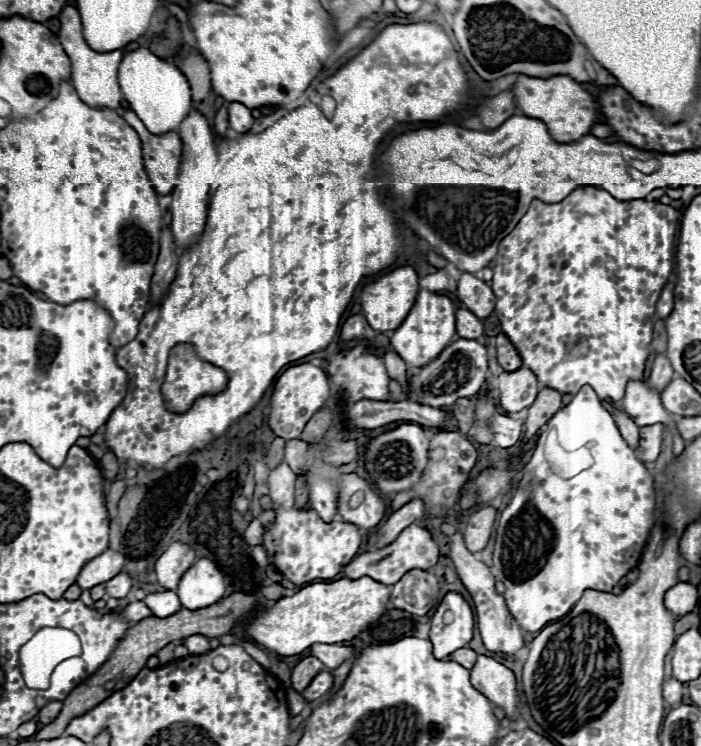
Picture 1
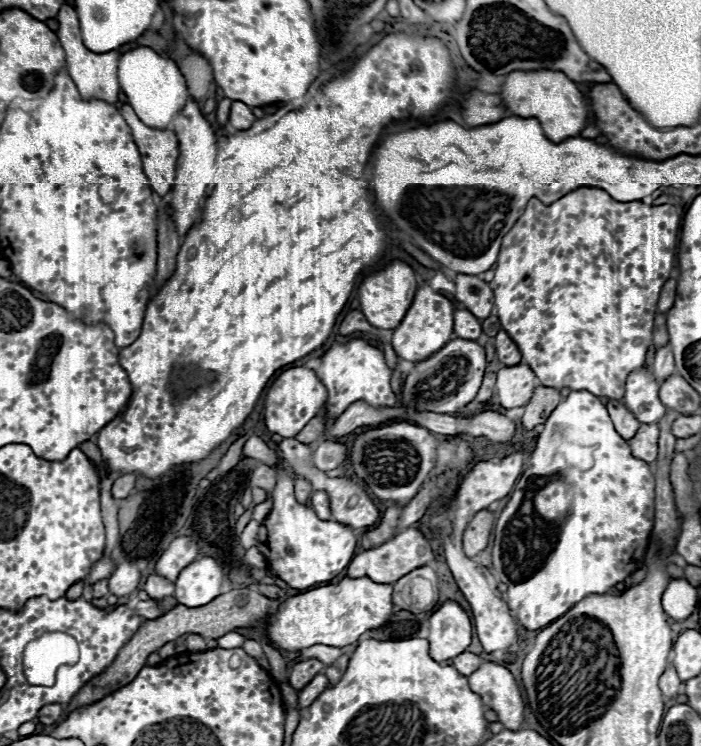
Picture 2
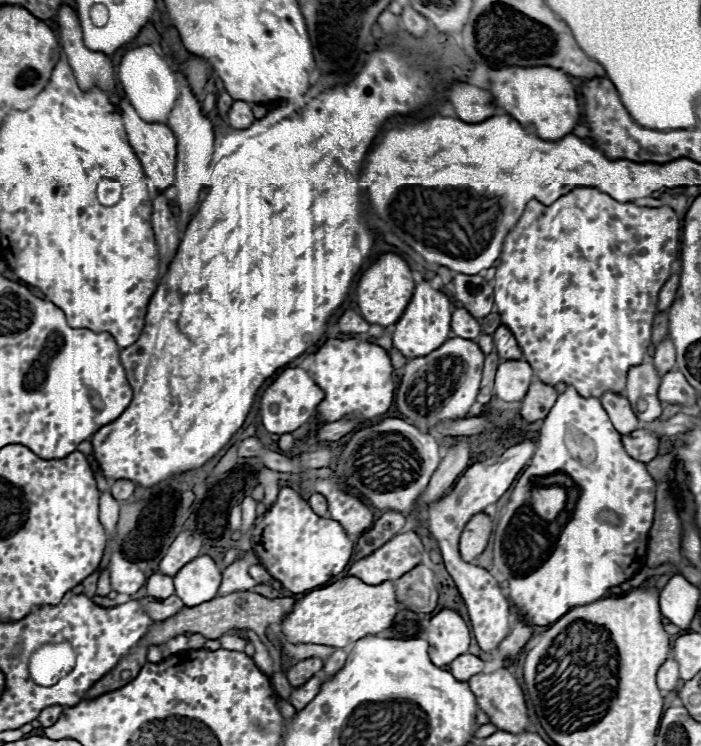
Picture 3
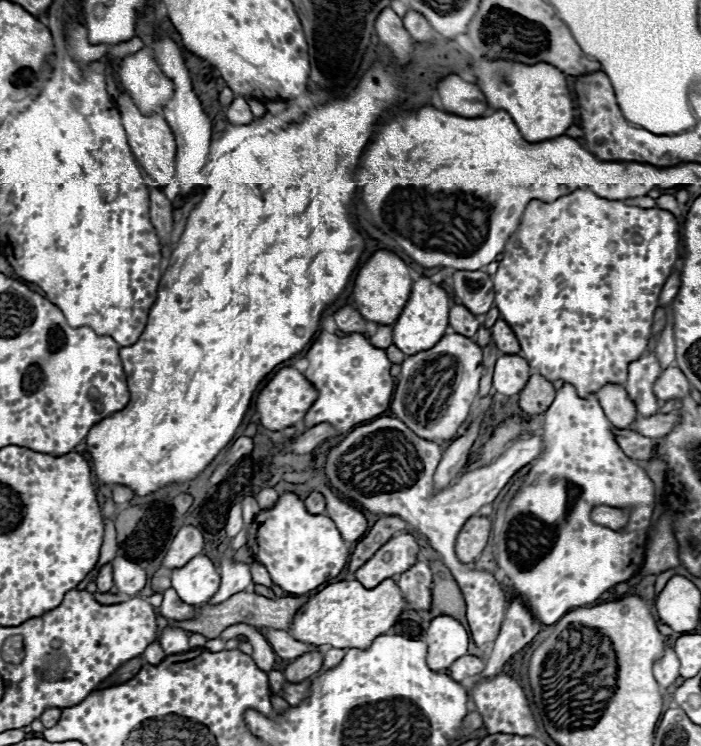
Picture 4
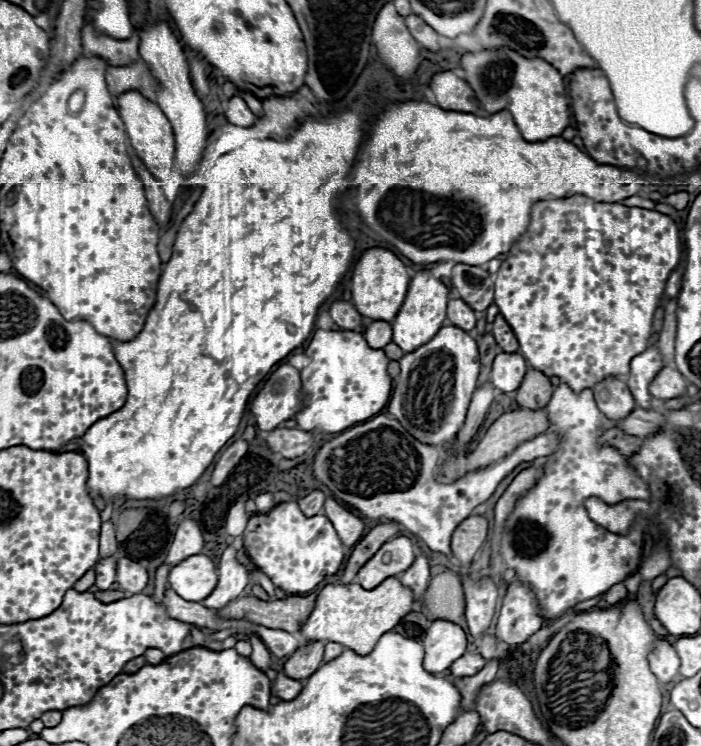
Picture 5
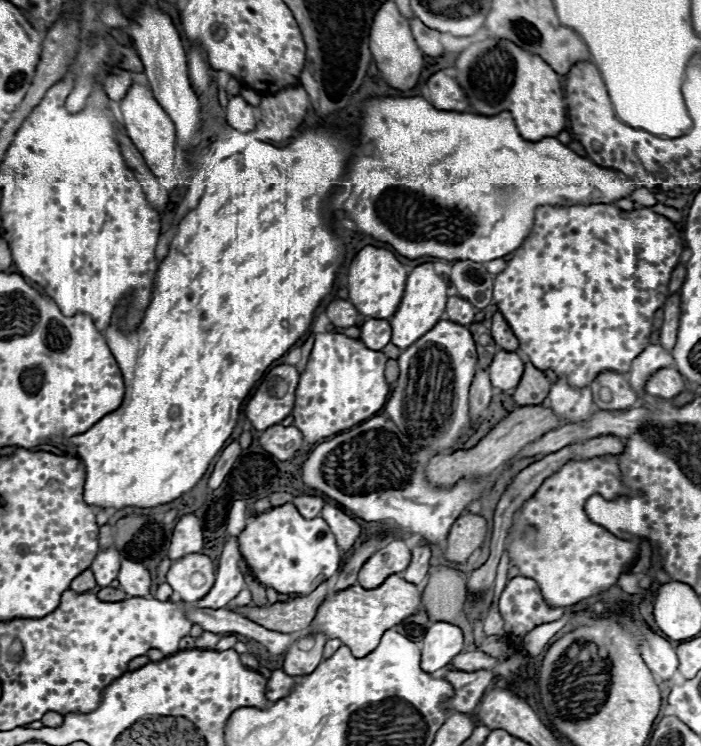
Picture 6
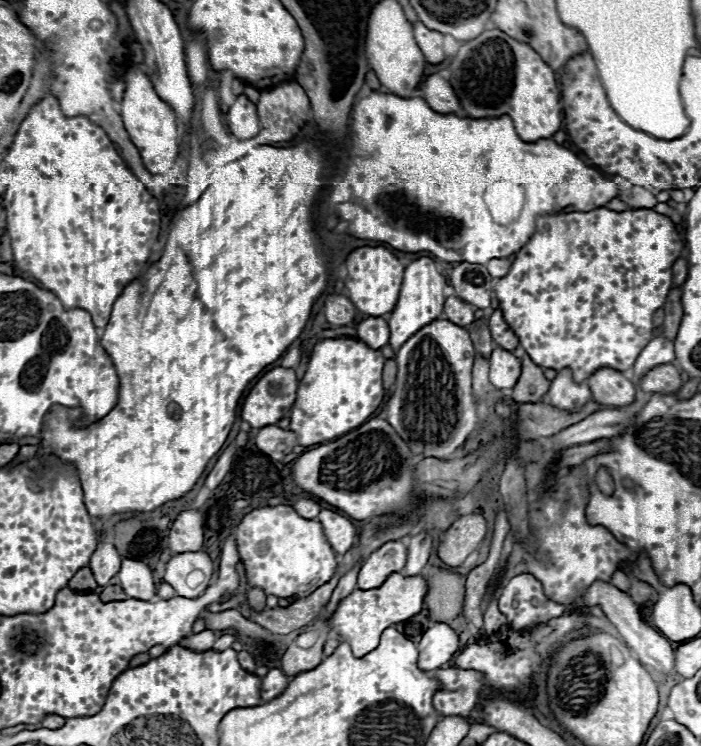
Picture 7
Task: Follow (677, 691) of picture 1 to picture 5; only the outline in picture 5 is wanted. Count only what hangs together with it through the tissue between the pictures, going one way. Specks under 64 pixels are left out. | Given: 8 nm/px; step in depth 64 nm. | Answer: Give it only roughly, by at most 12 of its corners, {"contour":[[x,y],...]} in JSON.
{"contour":[[656,640],[648,664],[662,684],[678,674],[680,658],[670,642]]}

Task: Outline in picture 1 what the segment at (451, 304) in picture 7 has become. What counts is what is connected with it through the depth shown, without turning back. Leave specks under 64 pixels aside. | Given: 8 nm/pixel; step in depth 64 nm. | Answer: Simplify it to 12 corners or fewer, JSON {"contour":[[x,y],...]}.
{"contour":[[470,310],[456,312],[460,338],[482,336],[482,320]]}

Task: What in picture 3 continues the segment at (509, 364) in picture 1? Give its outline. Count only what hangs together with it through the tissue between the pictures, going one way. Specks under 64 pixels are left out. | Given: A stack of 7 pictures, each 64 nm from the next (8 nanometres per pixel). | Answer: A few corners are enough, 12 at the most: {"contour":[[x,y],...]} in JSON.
{"contour":[[500,324],[494,336],[502,360],[522,358],[512,332]]}

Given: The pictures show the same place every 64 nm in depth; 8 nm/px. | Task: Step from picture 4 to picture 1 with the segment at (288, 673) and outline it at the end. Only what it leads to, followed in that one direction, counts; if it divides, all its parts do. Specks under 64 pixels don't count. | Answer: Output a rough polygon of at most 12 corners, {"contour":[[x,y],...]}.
{"contour":[[304,658],[292,670],[292,688],[306,690],[322,670],[318,658]]}

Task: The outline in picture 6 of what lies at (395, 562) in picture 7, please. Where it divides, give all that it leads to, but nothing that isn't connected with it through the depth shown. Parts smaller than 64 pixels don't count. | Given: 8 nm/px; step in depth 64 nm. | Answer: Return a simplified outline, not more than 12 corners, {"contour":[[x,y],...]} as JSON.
{"contour":[[392,540],[372,554],[358,574],[358,586],[378,588],[406,570],[410,548]]}

